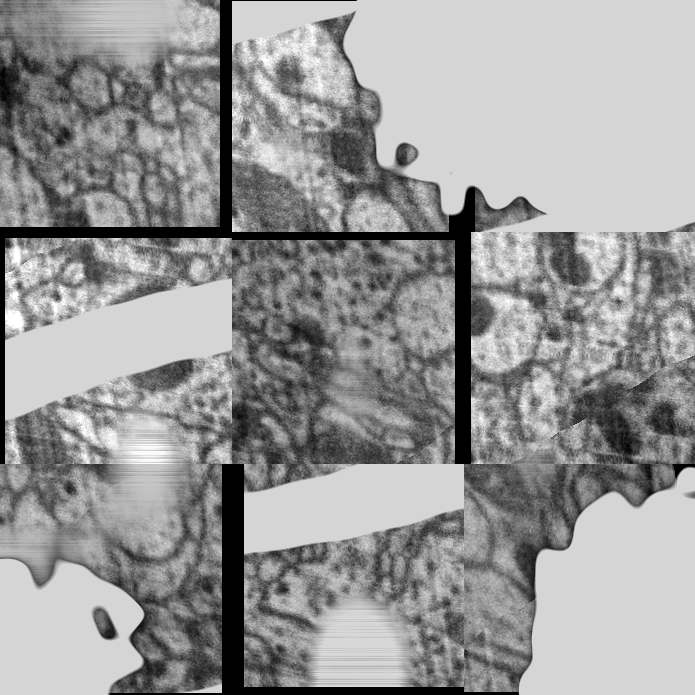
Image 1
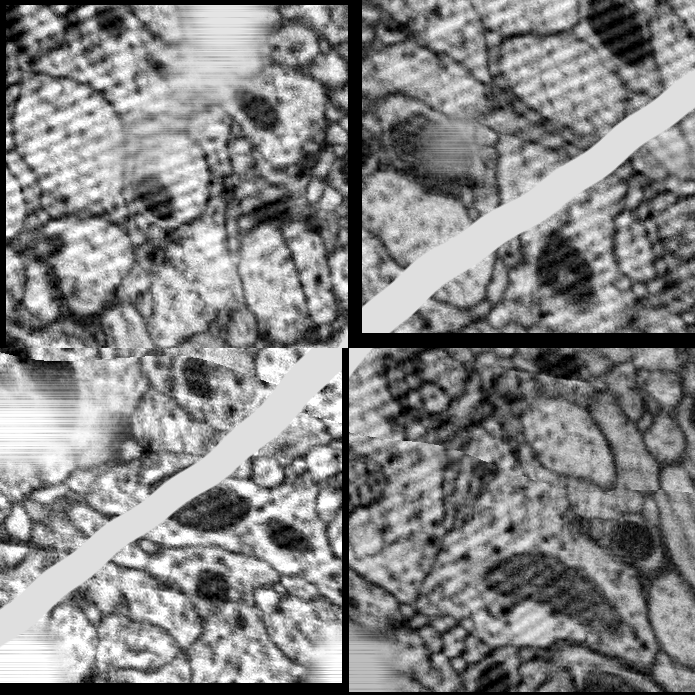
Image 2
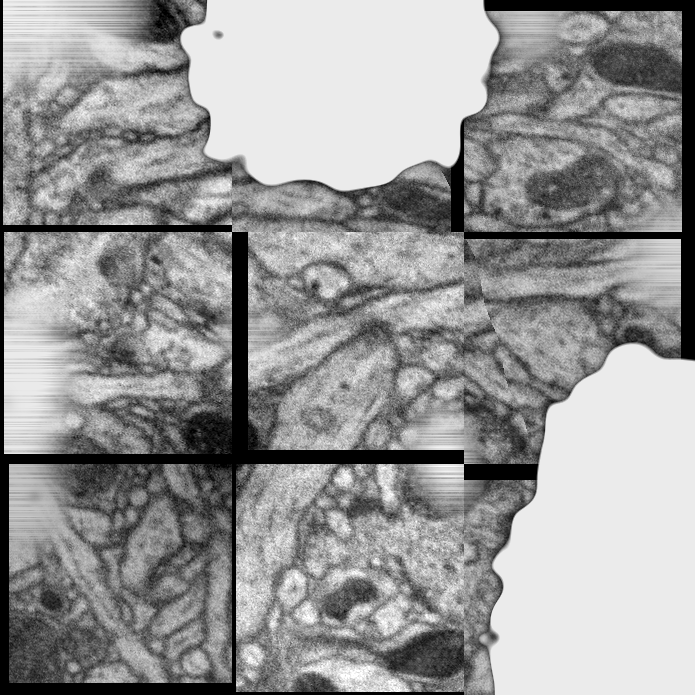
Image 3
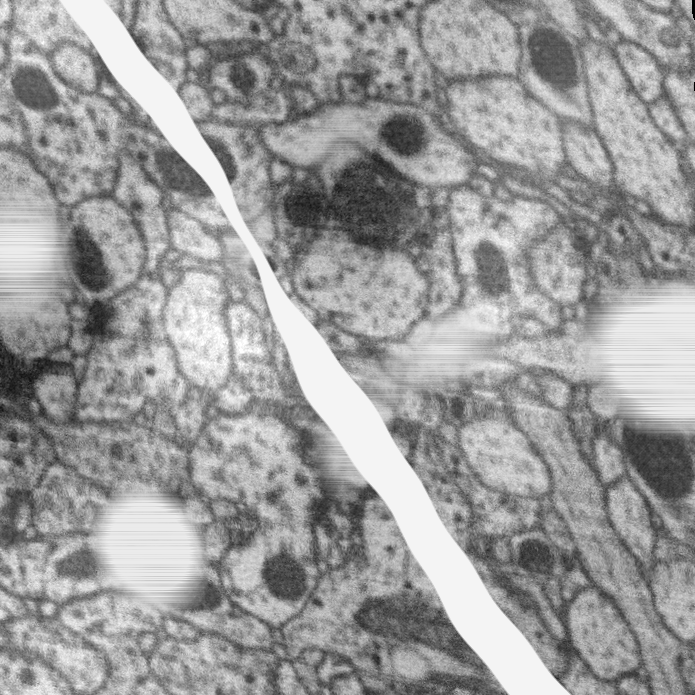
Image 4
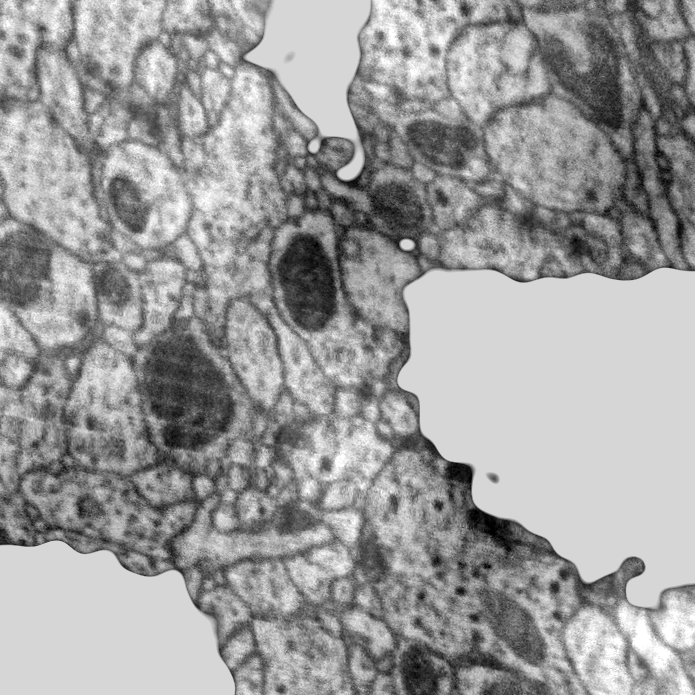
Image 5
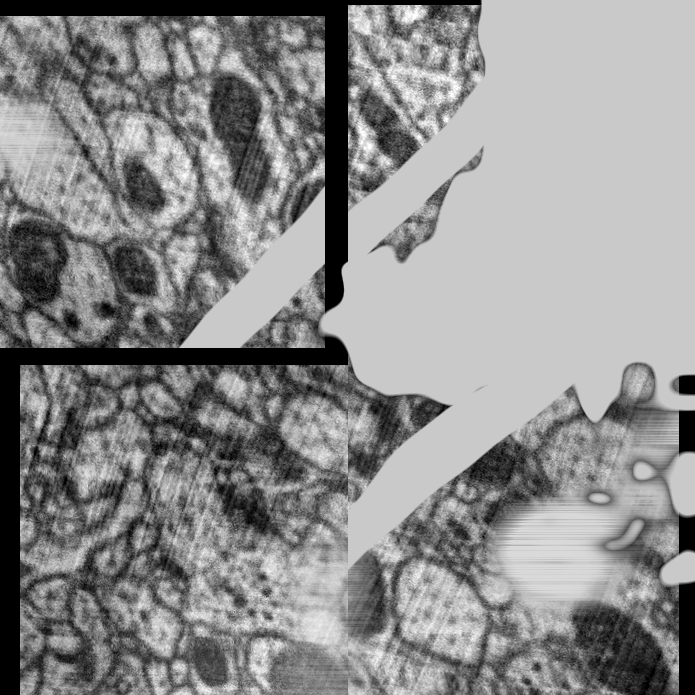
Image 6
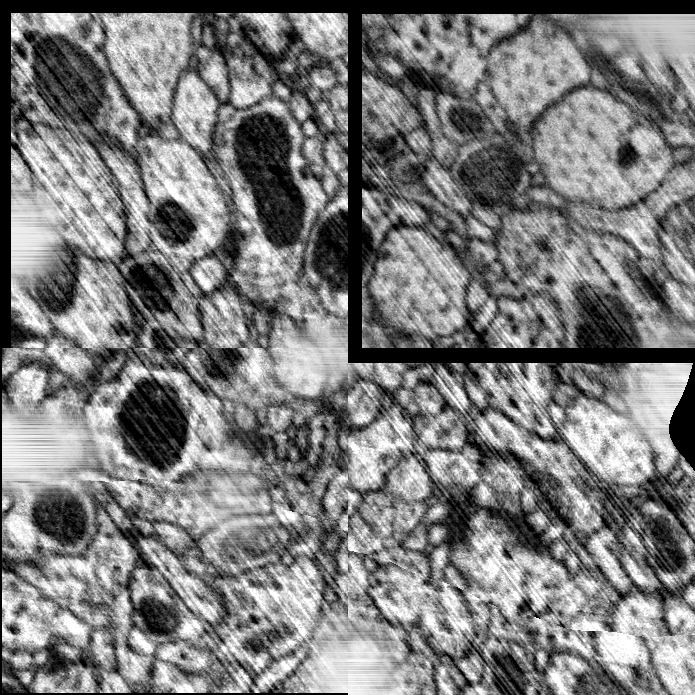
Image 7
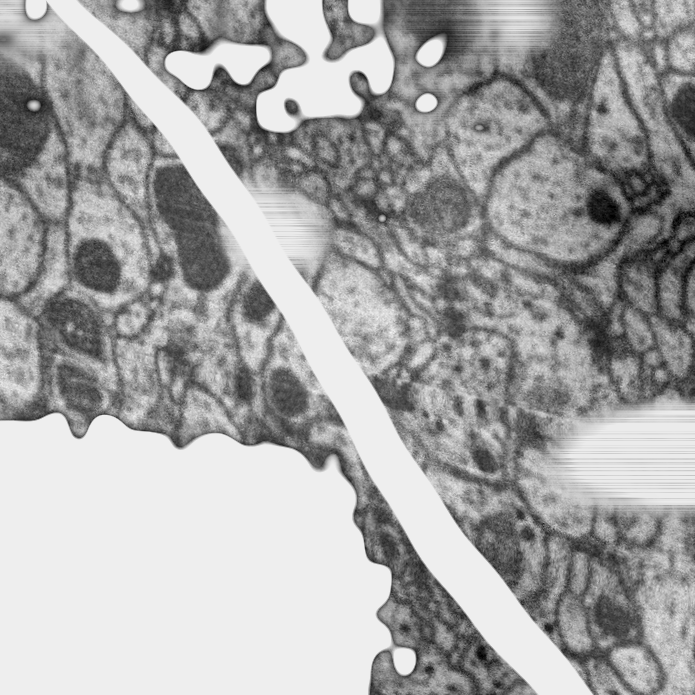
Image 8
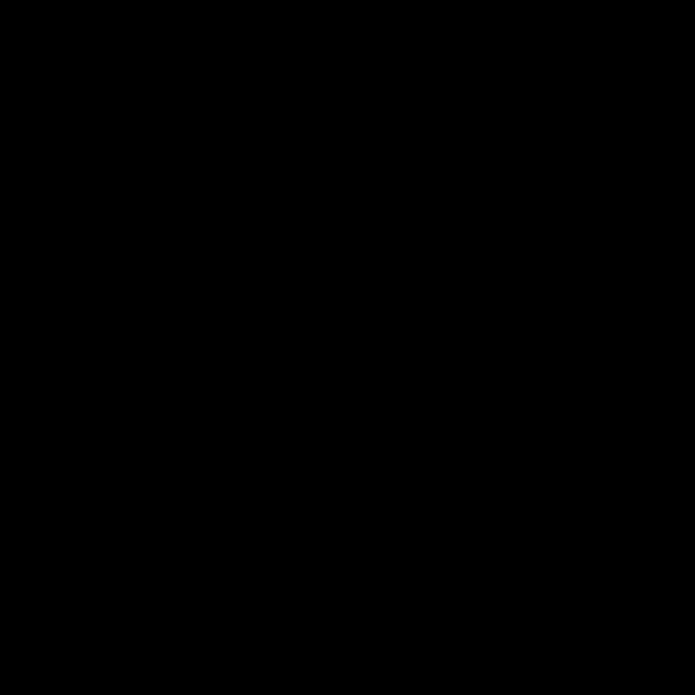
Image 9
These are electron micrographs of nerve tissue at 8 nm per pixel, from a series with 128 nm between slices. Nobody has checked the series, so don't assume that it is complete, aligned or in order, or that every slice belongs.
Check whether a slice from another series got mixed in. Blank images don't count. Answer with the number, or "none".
3

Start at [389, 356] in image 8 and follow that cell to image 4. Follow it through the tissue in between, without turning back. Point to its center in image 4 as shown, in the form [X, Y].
[373, 293]

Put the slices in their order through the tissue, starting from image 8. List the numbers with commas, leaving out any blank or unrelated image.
8, 7, 6, 5, 1, 2, 4

